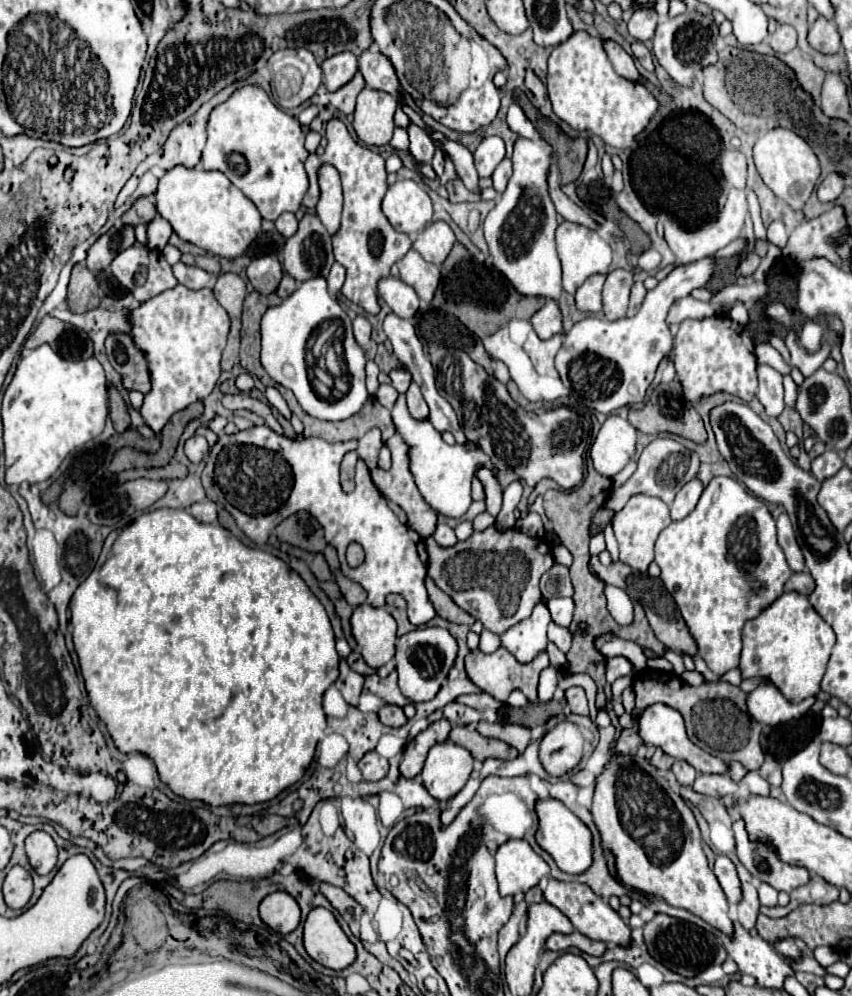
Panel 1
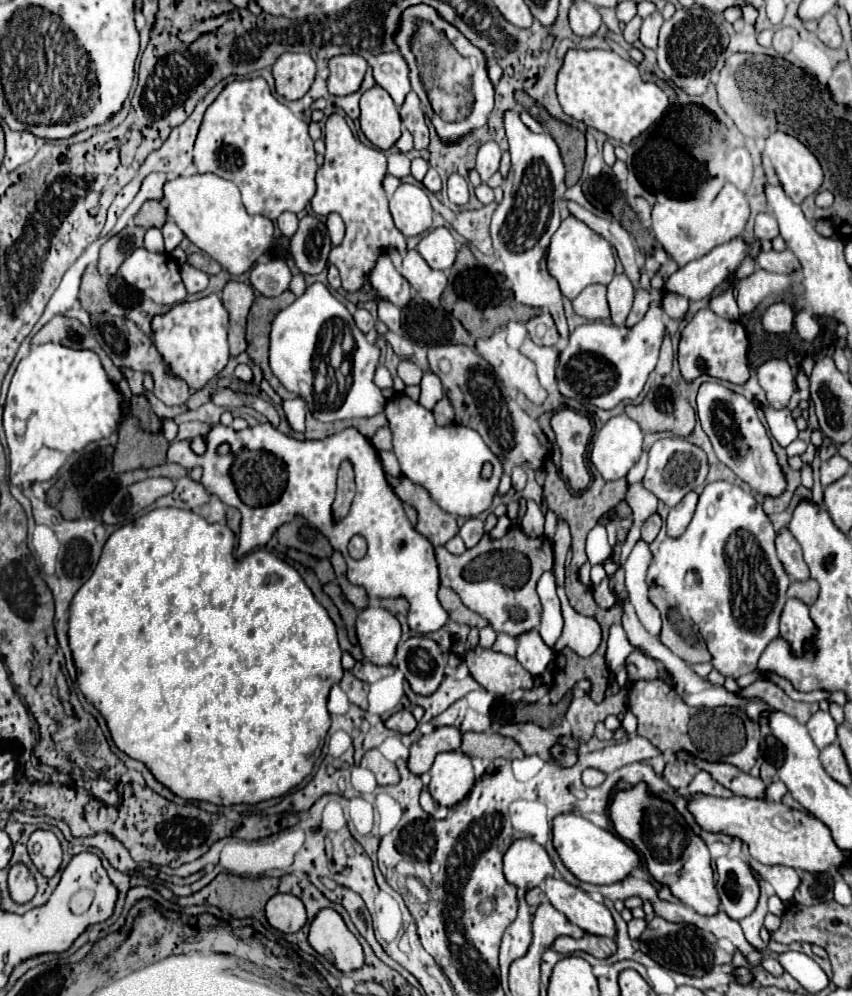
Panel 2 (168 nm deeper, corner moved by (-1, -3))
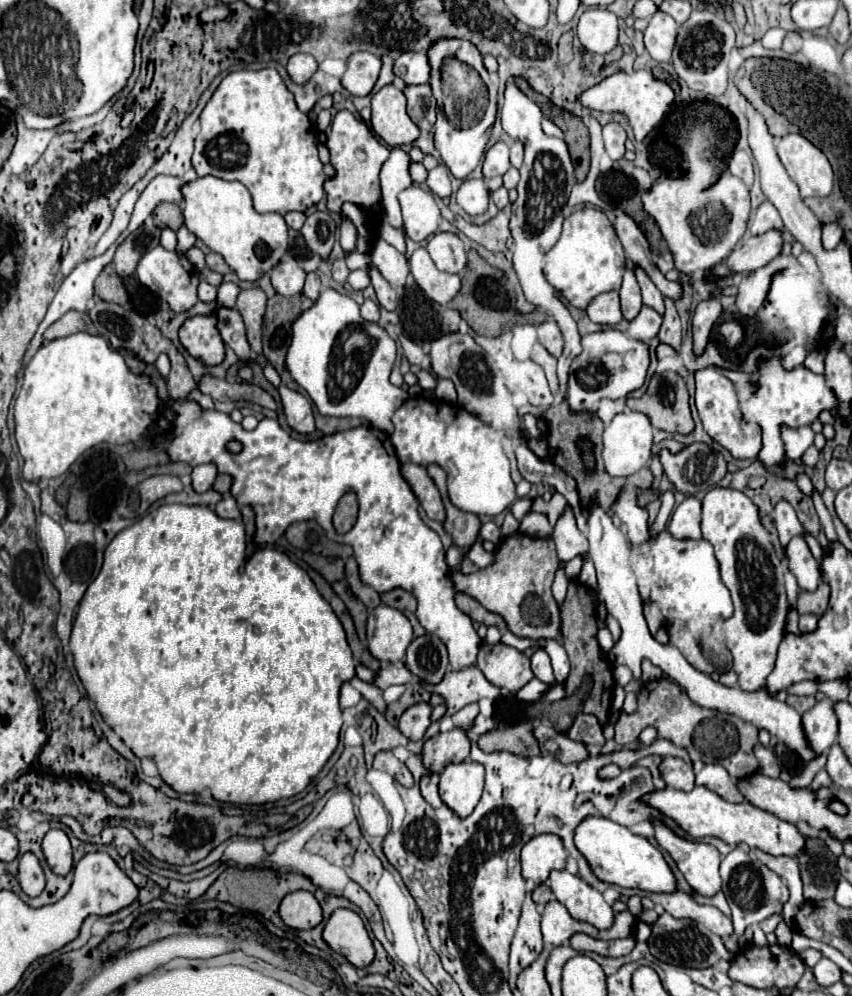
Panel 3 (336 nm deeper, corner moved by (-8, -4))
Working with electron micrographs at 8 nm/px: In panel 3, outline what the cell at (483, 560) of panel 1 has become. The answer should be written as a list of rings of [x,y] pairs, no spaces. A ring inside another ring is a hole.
[[[511,534],[503,540],[495,564],[473,574],[453,572],[453,584],[457,592],[469,594],[481,602],[487,610],[501,614],[507,628],[519,638],[559,638],[559,606],[551,594],[555,570],[559,566],[555,542],[551,538],[531,538],[525,534]]]

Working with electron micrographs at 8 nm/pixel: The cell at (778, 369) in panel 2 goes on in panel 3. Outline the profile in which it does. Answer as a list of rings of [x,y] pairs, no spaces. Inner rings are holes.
[[[795,346],[795,348],[785,356],[785,368],[795,368],[795,366],[803,364],[805,358],[807,358],[805,346]]]

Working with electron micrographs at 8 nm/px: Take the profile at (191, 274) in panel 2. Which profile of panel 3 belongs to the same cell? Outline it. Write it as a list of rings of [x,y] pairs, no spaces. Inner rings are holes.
[[[201,282],[199,284],[199,300],[201,302],[213,302],[217,298],[217,288],[207,284],[207,282]]]

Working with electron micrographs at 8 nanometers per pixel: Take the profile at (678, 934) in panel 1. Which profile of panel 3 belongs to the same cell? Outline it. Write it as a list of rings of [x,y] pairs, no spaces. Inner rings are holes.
[[[667,912],[661,914],[659,920],[651,926],[651,936],[647,942],[649,942],[651,954],[657,960],[667,962],[667,964],[685,966],[685,968],[709,968],[721,958],[725,958],[725,960],[733,958],[733,954],[729,954],[727,948],[723,946],[723,940],[719,936],[715,936],[709,928],[705,928],[703,924],[695,924],[693,920],[673,918]]]

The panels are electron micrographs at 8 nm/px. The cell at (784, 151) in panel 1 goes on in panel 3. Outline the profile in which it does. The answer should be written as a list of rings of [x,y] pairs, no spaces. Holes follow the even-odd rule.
[[[787,134],[777,142],[777,154],[799,186],[801,196],[829,196],[833,190],[833,170],[827,156],[801,134]]]

